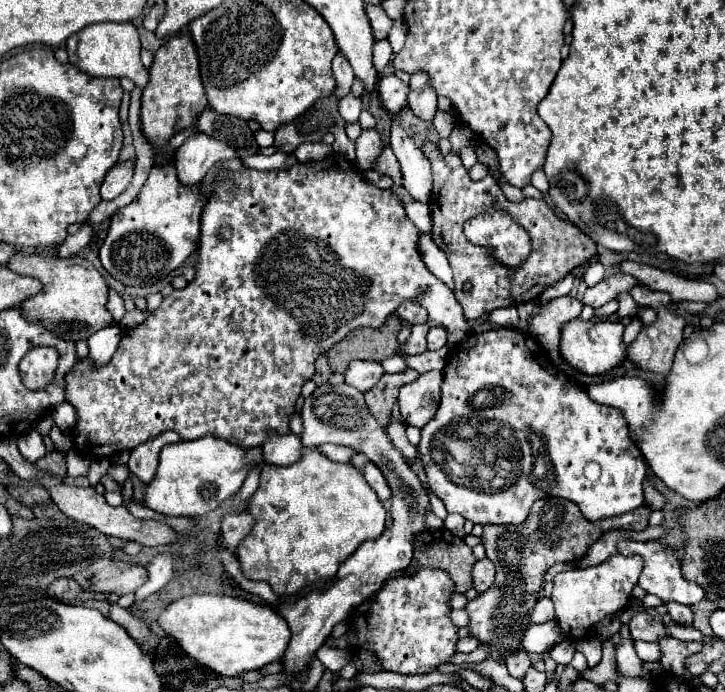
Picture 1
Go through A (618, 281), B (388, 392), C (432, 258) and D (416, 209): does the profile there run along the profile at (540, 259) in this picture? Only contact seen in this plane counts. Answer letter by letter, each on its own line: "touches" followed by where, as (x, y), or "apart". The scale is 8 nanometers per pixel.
A: apart
B: apart
C: touches (446, 258)
D: touches (431, 218)

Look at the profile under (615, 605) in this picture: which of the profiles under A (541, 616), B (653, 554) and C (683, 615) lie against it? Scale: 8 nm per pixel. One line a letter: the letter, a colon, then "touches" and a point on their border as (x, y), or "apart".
A: touches (553, 607)
B: touches (637, 557)
C: apart

